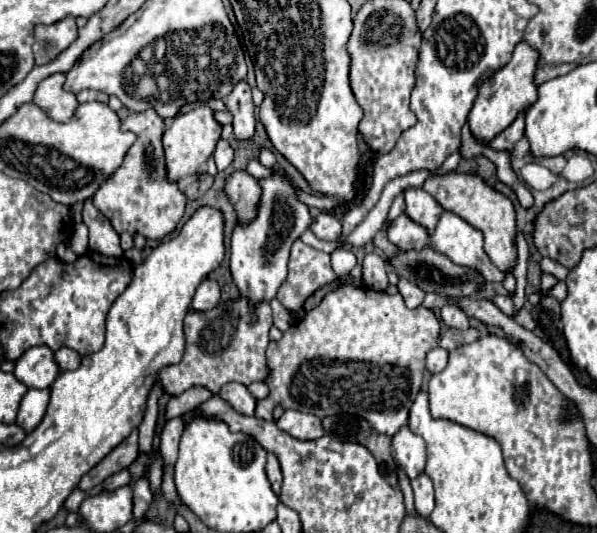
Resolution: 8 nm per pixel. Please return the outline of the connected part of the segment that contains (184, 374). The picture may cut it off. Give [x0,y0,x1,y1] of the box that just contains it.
[159,299,273,395]

